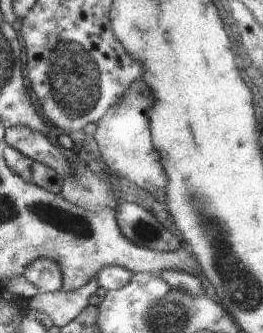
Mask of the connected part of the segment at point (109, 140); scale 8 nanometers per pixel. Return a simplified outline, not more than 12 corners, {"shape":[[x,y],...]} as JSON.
{"shape":[[137,79],[91,126],[114,176],[162,196],[153,97]]}

